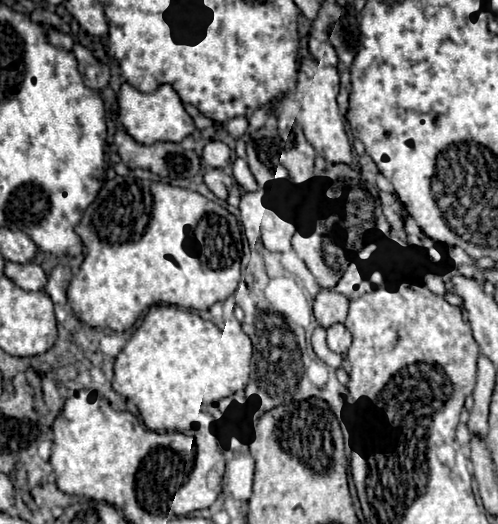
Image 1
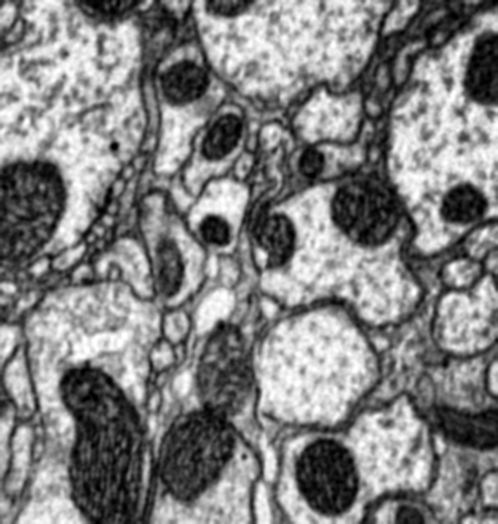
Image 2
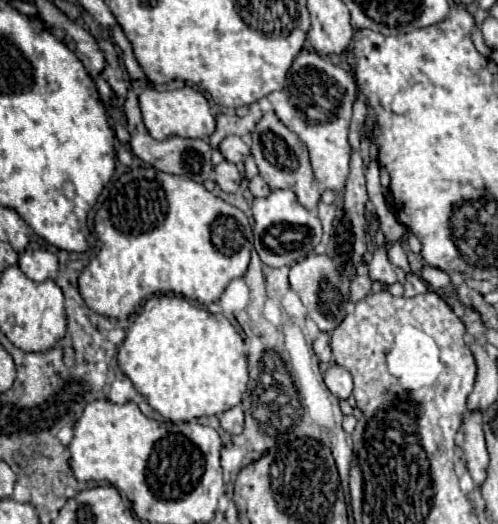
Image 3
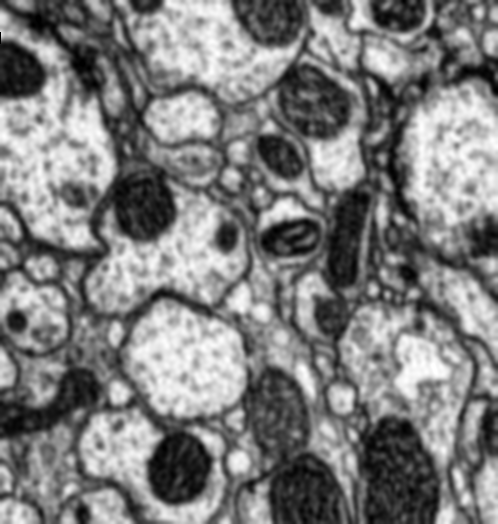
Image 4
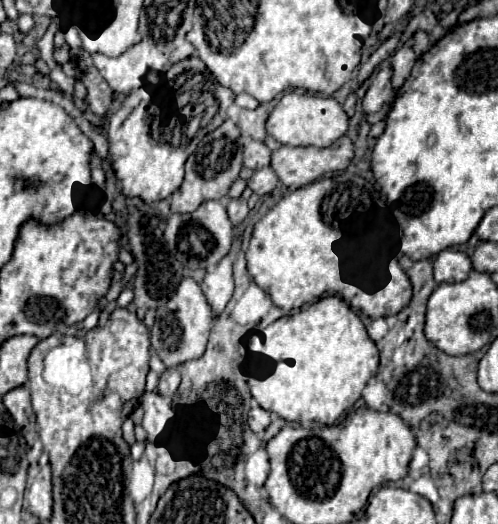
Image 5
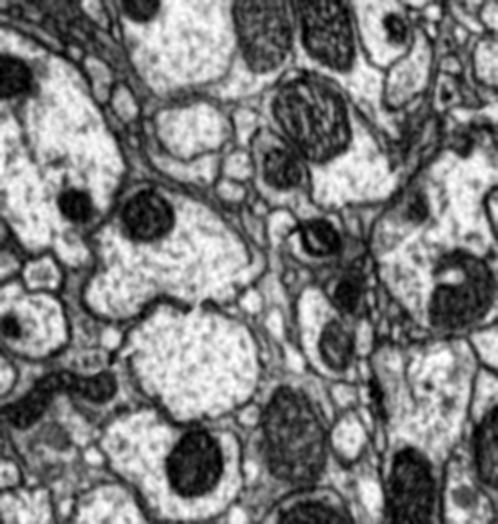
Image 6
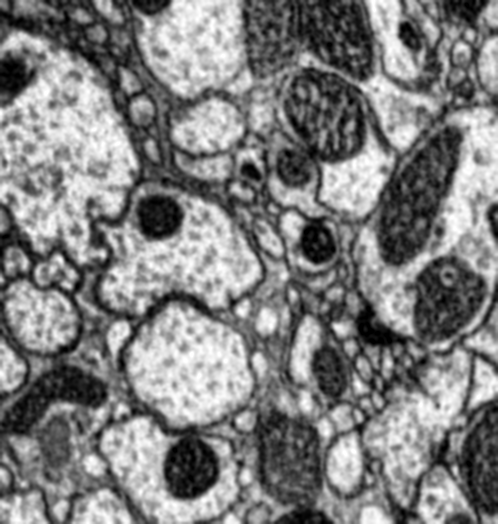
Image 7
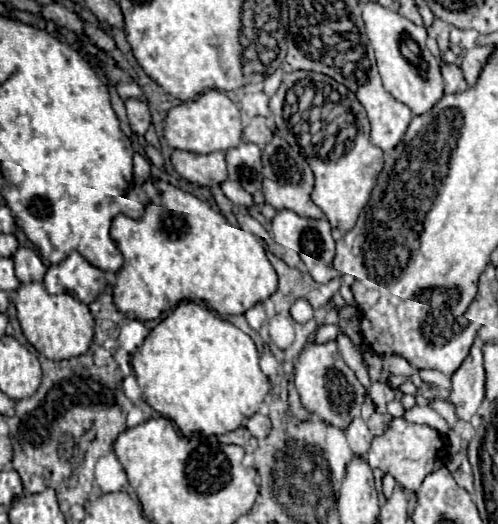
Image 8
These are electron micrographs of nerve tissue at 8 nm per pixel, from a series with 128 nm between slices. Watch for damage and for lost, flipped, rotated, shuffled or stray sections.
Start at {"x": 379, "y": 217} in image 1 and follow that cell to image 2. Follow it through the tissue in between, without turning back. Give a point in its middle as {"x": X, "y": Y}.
{"x": 177, "y": 261}

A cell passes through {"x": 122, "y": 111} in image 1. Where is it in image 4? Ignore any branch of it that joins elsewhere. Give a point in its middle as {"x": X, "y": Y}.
{"x": 188, "y": 116}

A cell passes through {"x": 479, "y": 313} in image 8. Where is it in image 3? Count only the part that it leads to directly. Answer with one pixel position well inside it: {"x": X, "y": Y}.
{"x": 488, "y": 382}

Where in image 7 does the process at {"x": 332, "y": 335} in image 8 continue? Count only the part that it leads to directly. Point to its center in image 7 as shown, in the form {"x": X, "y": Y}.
{"x": 343, "y": 328}

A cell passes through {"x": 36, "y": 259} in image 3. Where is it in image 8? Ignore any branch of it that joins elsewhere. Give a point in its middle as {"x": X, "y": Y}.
{"x": 85, "y": 282}

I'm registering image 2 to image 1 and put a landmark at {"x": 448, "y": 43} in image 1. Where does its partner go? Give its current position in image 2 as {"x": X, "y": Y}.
{"x": 54, "y": 46}

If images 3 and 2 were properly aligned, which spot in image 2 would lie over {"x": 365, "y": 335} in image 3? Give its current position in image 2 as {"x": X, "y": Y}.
{"x": 133, "y": 326}

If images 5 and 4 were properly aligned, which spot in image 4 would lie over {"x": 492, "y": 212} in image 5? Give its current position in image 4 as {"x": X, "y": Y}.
{"x": 5, "y": 212}

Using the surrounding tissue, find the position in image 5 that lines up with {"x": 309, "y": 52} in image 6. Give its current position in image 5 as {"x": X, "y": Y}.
{"x": 180, "y": 47}

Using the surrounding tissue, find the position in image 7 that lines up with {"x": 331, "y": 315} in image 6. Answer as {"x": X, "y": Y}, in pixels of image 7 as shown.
{"x": 323, "y": 320}

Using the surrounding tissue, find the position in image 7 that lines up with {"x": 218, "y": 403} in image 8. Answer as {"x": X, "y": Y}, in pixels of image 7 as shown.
{"x": 207, "y": 399}

